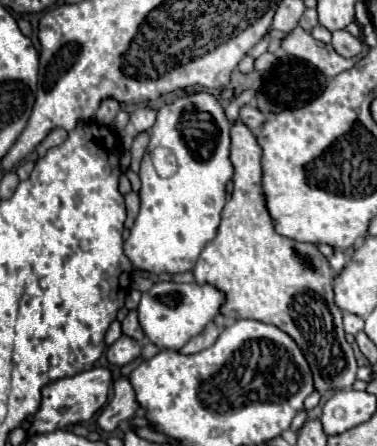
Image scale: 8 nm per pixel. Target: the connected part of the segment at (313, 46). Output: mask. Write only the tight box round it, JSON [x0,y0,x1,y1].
[281,26,361,78]

